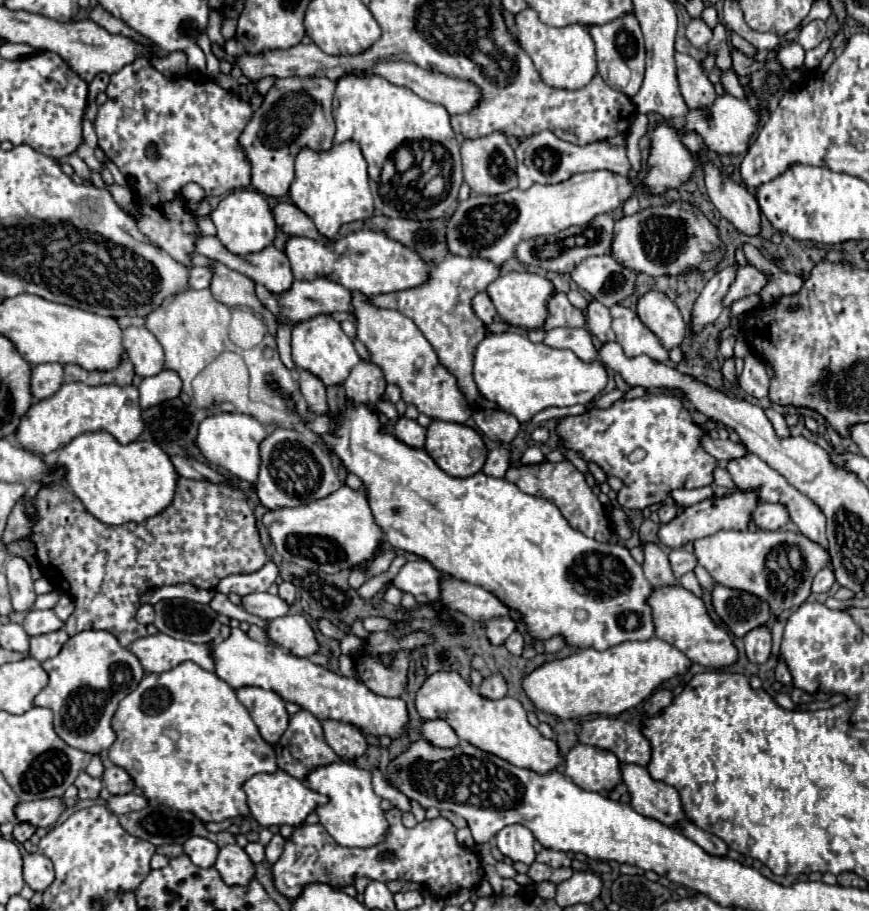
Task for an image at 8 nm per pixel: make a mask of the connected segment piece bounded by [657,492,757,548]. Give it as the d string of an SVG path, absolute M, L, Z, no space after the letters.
M737 492L737 494L731 494L731 496L703 500L695 506L685 508L673 522L661 526L659 532L657 532L659 542L665 544L667 548L681 548L687 542L695 542L695 540L711 536L719 530L745 530L749 520L751 520L751 512L753 512L755 504L757 504L755 492Z

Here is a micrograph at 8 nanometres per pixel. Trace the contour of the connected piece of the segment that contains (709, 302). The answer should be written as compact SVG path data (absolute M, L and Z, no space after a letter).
M737 264L735 266L729 266L725 270L719 270L709 282L707 286L703 288L703 292L699 294L695 306L693 306L693 312L691 312L691 330L693 334L699 334L707 324L715 322L723 310L721 306L721 300L729 288L729 284L733 282L735 278L735 270L737 270Z

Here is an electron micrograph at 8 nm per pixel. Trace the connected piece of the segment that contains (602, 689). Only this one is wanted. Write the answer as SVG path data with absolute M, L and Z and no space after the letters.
M653 636L645 642L623 642L605 652L595 648L577 650L569 658L553 660L533 670L529 676L525 676L523 688L539 710L555 714L561 720L585 714L617 716L639 706L653 692L657 692L663 682L683 676L691 664L693 662L675 646Z

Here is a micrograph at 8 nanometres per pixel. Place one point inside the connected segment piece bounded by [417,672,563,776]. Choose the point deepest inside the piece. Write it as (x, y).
(500, 727)

